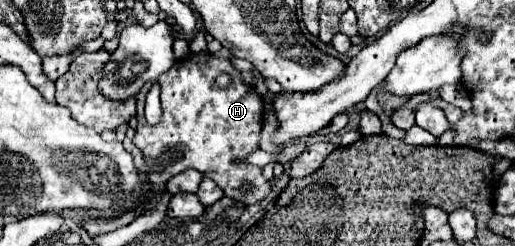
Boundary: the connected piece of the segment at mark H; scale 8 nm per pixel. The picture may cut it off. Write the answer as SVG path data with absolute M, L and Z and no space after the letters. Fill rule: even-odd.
M201 52L175 62L165 74L161 74L161 78L157 78L157 82L161 84L161 120L151 126L143 116L145 96L151 88L151 82L147 82L137 94L139 124L133 138L135 146L143 152L145 164L149 168L145 174L151 192L157 194L165 190L165 184L175 174L193 168L213 178L225 196L233 200L243 200L245 204L263 200L271 192L271 184L263 178L261 168L239 162L257 150L259 132L263 126L263 100L255 88L249 88L241 80L239 70L235 70L225 58ZM219 74L231 76L231 84L227 88L219 88L215 84L215 78ZM243 182L249 182L249 188L243 188Z

